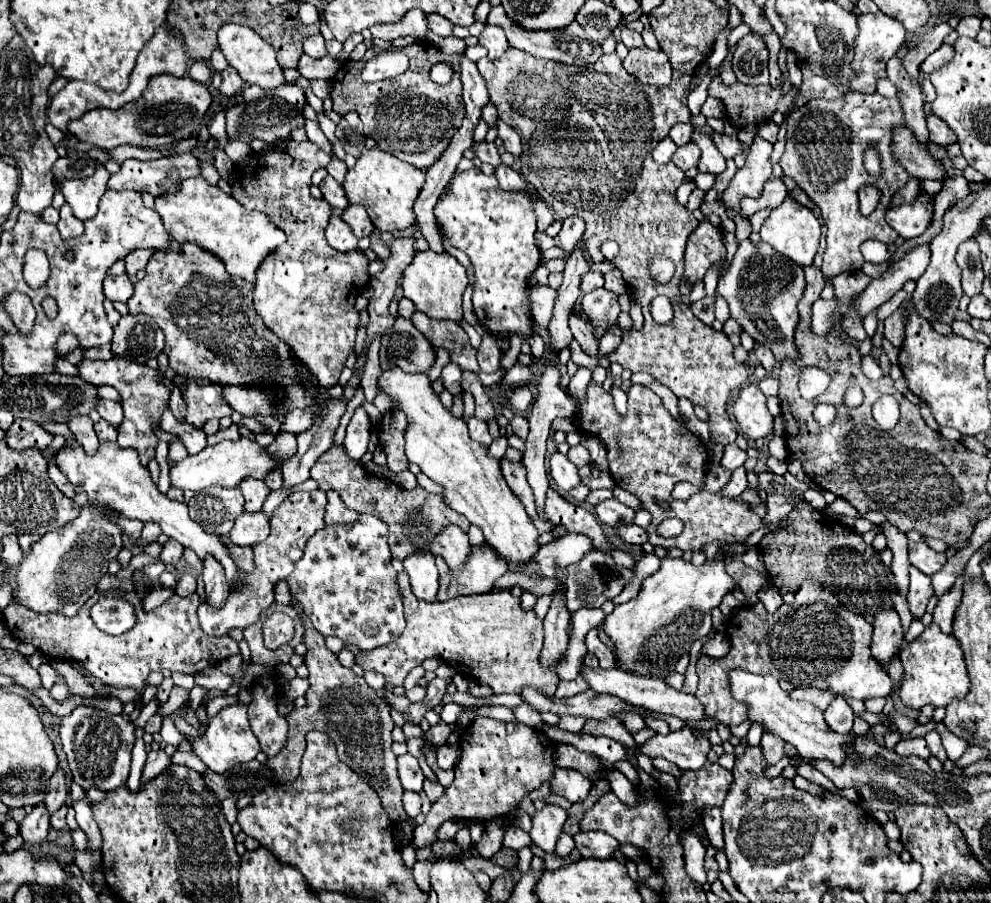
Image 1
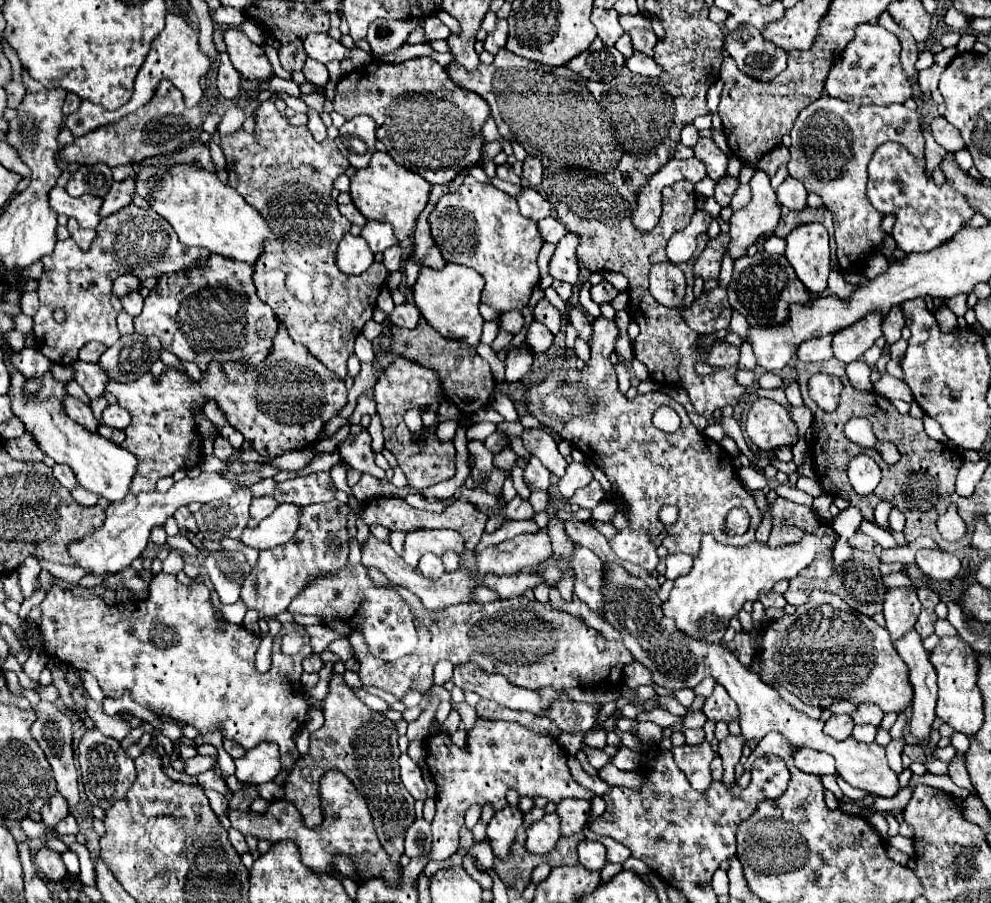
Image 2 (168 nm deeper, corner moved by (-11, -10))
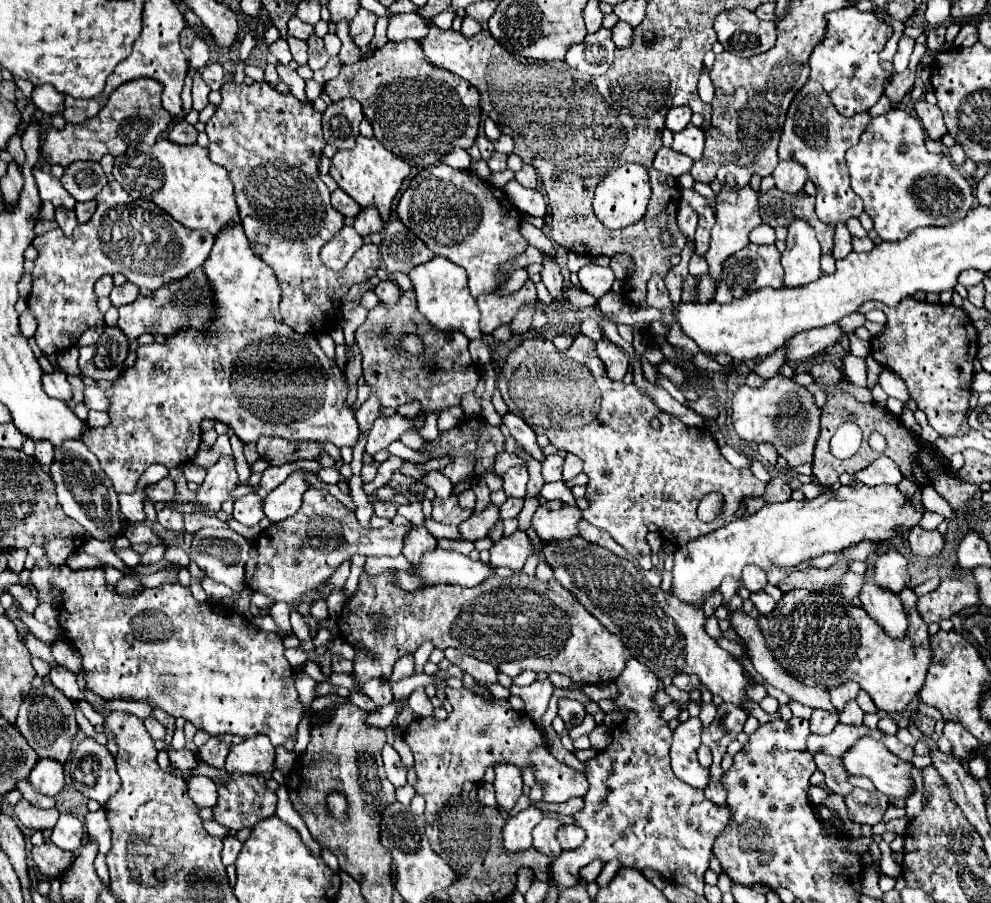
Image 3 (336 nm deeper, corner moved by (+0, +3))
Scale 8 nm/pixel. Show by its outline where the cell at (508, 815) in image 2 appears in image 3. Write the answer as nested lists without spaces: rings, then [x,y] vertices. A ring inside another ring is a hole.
[[[500,763],[500,765],[494,765],[494,789],[496,789],[496,799],[500,803],[500,807],[504,811],[510,811],[518,797],[522,795],[522,775],[520,775],[520,769],[516,765],[510,765],[510,763]]]

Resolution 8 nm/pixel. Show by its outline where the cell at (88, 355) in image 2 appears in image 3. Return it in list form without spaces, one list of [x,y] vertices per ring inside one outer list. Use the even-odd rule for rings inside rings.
[[[98,325],[98,327],[90,327],[90,329],[86,329],[86,331],[82,333],[82,337],[78,339],[78,345],[80,345],[80,347],[84,347],[84,345],[94,345],[94,343],[100,339],[102,333],[104,333],[104,325]]]

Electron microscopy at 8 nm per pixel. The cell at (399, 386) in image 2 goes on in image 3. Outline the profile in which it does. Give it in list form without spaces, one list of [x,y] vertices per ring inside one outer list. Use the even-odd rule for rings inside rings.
[[[372,393],[370,399],[368,399],[366,403],[362,403],[360,409],[356,411],[356,421],[358,421],[358,427],[360,427],[360,433],[362,433],[362,435],[366,435],[366,433],[370,431],[374,419],[380,417],[380,413],[378,413],[380,407],[382,407],[380,401],[376,401],[376,395]]]

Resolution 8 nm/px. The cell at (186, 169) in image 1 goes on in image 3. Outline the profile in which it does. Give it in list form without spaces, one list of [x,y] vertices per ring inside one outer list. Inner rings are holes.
[[[88,201],[88,203],[76,203],[74,211],[76,211],[76,219],[78,219],[78,223],[86,223],[86,221],[92,217],[94,209],[96,209],[96,201]]]

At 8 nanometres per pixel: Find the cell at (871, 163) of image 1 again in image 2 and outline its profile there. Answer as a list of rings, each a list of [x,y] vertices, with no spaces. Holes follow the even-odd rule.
[[[885,142],[875,150],[869,162],[867,196],[879,212],[897,216],[891,236],[895,238],[897,248],[901,248],[907,254],[929,252],[941,246],[953,234],[959,232],[963,220],[975,214],[971,206],[967,206],[967,200],[961,194],[955,194],[951,186],[947,184],[935,186],[935,182],[927,178],[925,158],[917,160],[903,146],[897,146],[895,142]]]

